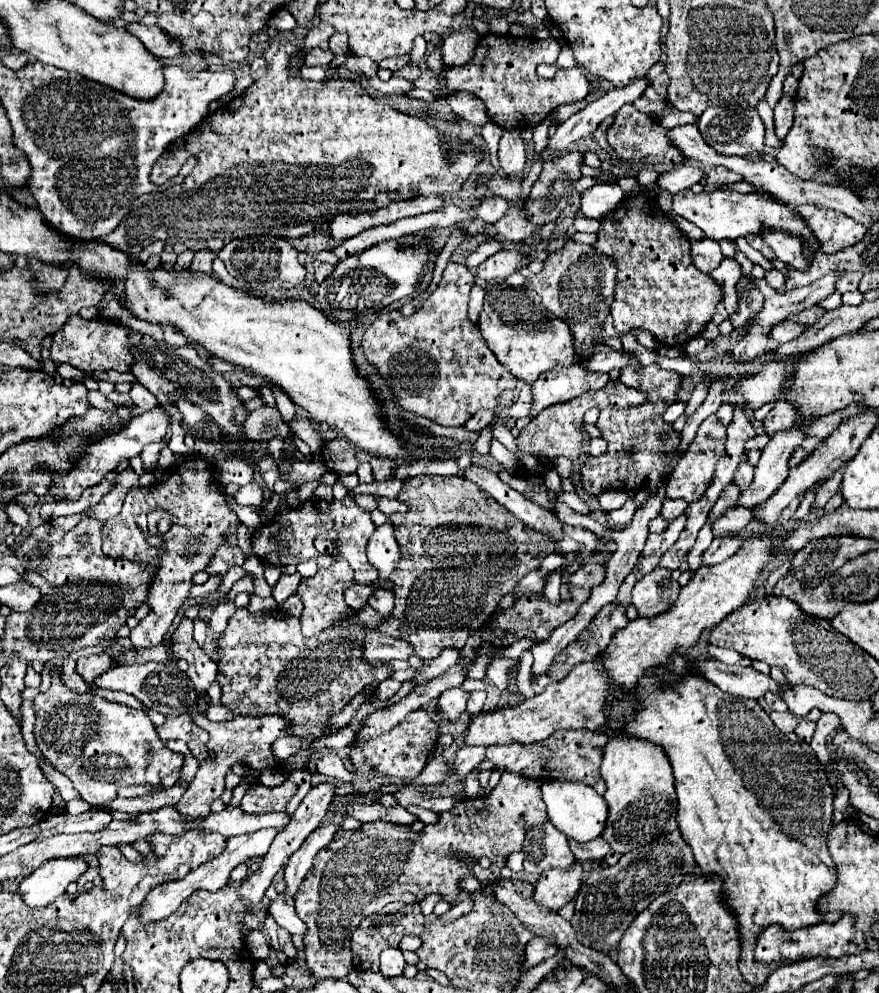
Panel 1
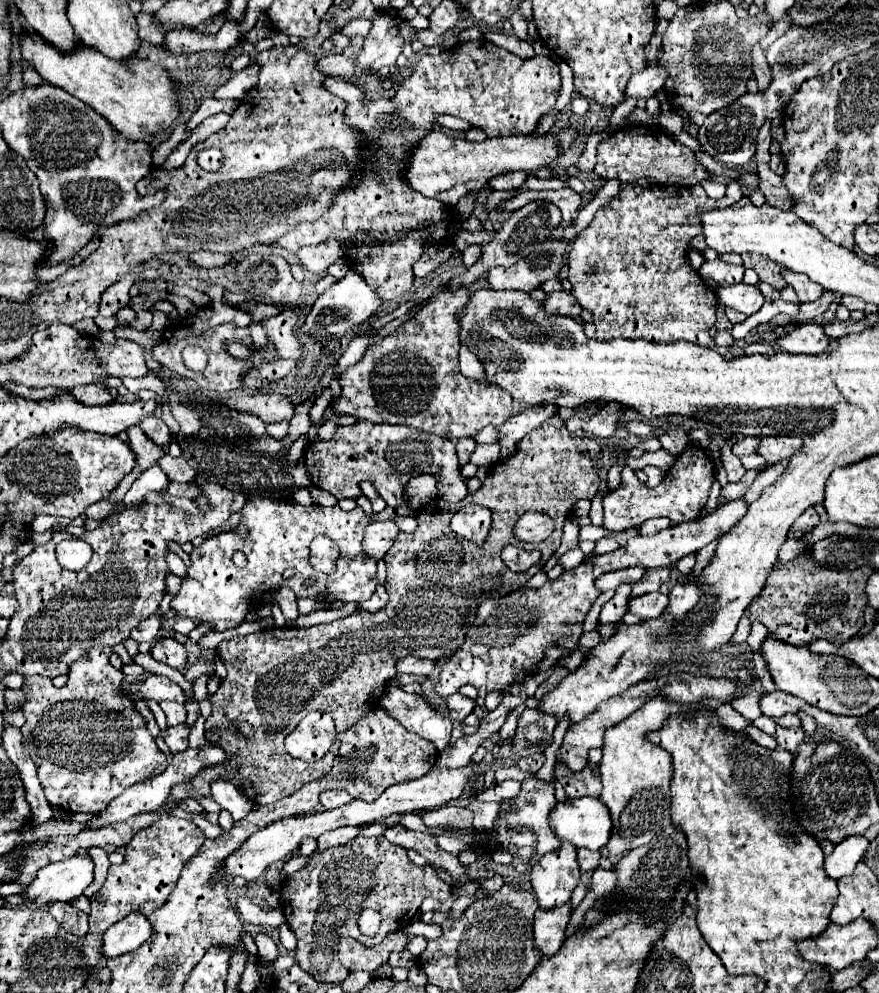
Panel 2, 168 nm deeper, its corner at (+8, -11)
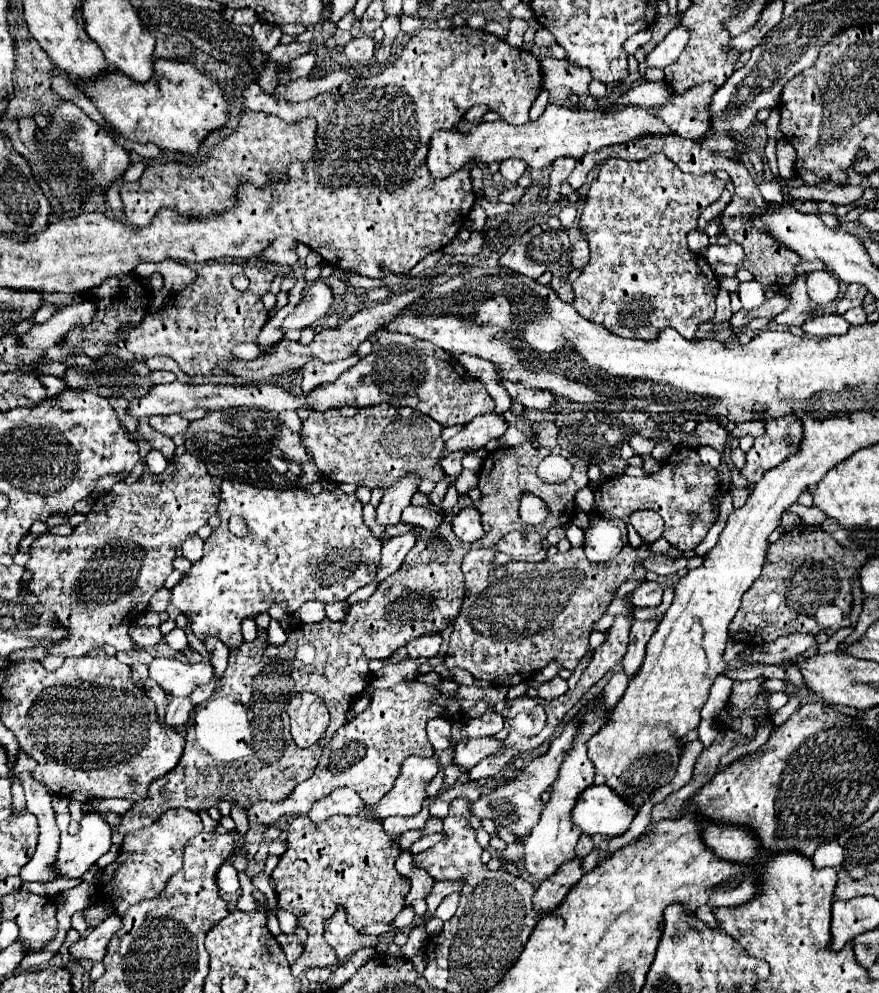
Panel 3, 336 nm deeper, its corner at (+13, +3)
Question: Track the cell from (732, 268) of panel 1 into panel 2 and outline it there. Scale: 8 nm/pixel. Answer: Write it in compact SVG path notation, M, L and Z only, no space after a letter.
M720 258L712 260L712 262L704 262L700 268L700 274L704 278L712 278L716 280L716 284L726 286L726 284L738 284L742 282L744 276L744 266L736 266L736 264L726 264Z

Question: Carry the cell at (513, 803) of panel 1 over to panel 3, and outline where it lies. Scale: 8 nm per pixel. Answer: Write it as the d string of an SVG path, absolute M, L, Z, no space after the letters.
M295 816L287 828L287 852L281 856L277 868L271 872L271 880L277 892L277 904L281 910L287 910L297 916L299 926L303 926L309 934L305 942L305 952L299 962L305 968L333 968L335 952L325 942L323 926L341 906L347 914L347 922L358 931L373 924L383 922L391 924L393 918L403 910L405 896L409 892L409 880L401 878L395 870L395 858L401 854L399 844L393 836L387 836L381 822L367 822L357 816L331 816L319 824L311 822L309 816Z

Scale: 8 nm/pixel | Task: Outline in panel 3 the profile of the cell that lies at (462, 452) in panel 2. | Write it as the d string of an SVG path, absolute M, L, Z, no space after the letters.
M463 450L451 453L451 456L446 456L442 459L441 465L444 472L448 475L459 475L461 472L461 458L466 454Z

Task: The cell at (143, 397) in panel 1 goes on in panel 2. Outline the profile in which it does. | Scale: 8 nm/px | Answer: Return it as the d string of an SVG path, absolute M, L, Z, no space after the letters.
M148 414L148 418L144 418L144 422L140 422L140 428L142 428L144 434L146 434L154 444L158 444L158 446L168 444L168 442L172 440L168 426L166 426L162 420L158 420L156 416L150 416L150 414Z

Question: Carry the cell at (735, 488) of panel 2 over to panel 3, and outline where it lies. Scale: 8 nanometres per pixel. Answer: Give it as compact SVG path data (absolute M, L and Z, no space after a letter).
M795 416L767 418L763 424L765 434L755 438L755 444L747 452L747 464L741 470L749 482L759 482L763 472L779 466L787 456L795 454L803 440L803 422Z

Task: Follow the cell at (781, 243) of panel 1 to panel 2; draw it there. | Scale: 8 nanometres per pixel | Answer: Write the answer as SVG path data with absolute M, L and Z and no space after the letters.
M782 270L782 274L786 284L790 284L796 290L800 302L814 302L820 298L822 288L816 286L816 282L812 282L806 274L796 274L792 270Z

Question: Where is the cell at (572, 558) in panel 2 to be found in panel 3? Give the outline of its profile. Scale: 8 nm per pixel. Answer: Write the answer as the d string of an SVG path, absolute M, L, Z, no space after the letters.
M573 522L565 526L567 532L567 540L571 542L571 546L583 546L583 530L577 528Z

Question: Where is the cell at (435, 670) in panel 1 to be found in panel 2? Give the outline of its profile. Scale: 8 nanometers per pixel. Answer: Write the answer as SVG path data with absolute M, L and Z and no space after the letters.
M398 684L388 686L380 708L388 710L404 728L436 744L438 750L446 750L450 742L452 722L448 722L436 708L428 706L422 694L404 692Z

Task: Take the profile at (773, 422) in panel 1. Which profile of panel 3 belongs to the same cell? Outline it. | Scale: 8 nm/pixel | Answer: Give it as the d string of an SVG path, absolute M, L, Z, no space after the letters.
M703 420L697 424L695 434L697 434L699 446L711 446L715 450L723 450L721 446L725 444L725 438L729 432L723 426L719 426L715 420Z

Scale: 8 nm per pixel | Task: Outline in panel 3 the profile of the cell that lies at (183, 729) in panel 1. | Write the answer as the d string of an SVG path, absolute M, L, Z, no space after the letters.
M173 698L167 714L165 714L165 724L167 726L183 726L189 722L189 714L193 710L193 704L189 698Z

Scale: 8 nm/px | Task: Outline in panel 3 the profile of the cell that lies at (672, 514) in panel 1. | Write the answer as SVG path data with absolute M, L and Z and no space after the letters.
M637 510L629 516L629 524L639 532L645 544L655 542L663 532L663 518L653 510Z

